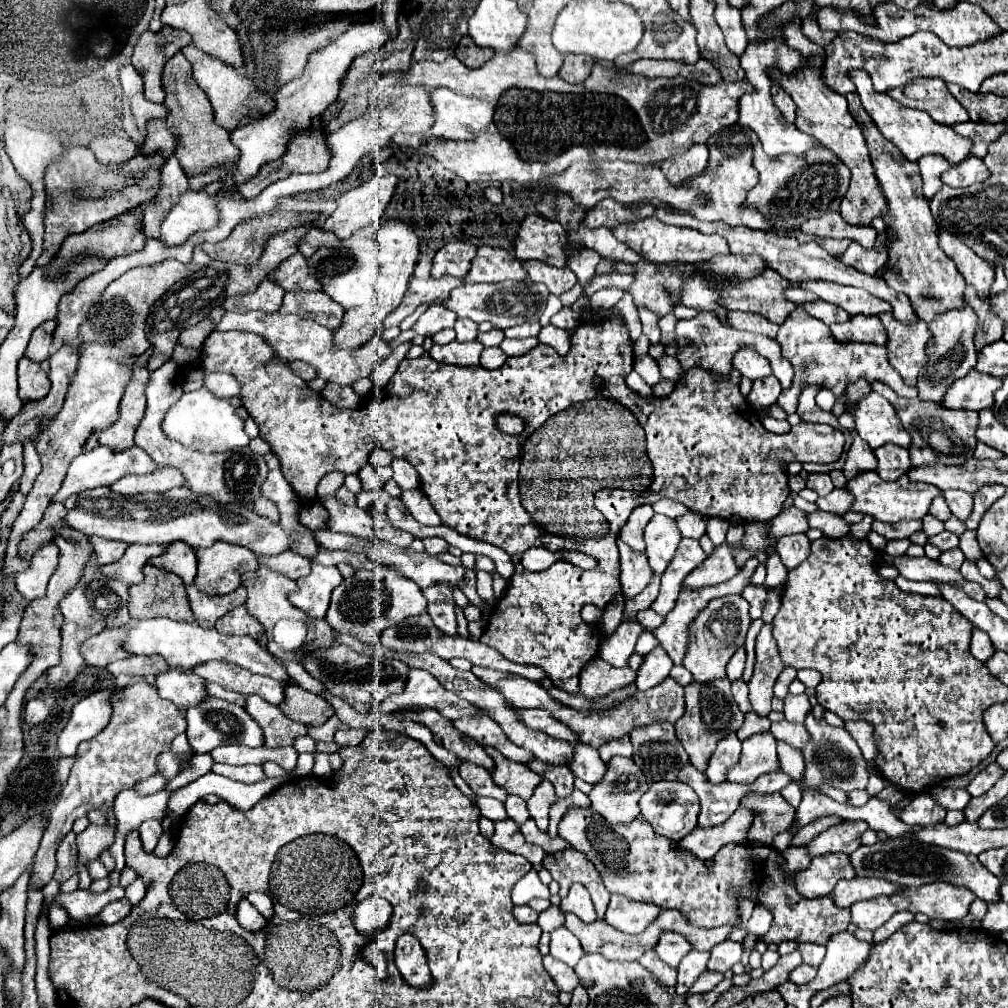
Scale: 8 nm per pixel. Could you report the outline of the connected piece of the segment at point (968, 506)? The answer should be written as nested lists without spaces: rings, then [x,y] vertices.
[[[947,490],[945,494],[945,502],[951,510],[951,514],[959,520],[967,520],[971,510],[973,510],[973,496],[967,492],[959,492],[959,490]]]

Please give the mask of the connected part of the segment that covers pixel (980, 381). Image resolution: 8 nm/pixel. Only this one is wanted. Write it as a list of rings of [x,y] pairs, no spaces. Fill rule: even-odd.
[[[971,370],[965,378],[955,380],[943,400],[941,406],[945,408],[971,408],[971,410],[985,410],[995,404],[993,396],[1001,388],[1001,380],[995,380],[995,376],[981,374],[977,370]]]

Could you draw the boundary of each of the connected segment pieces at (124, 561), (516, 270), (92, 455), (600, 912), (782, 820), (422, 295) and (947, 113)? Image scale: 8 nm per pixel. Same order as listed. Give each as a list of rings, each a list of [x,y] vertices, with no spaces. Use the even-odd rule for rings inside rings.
[[[129,544],[129,548],[125,550],[125,554],[119,562],[101,566],[99,572],[109,578],[115,578],[119,582],[125,582],[127,586],[133,586],[143,580],[141,568],[145,566],[145,562],[153,556],[159,556],[161,552],[165,552],[165,546],[159,546],[159,544],[151,544],[151,546]]]
[[[481,246],[477,250],[477,256],[473,258],[466,279],[467,282],[499,284],[505,280],[523,280],[525,276],[527,272],[523,270],[521,262],[509,250]]]
[[[99,446],[99,448],[91,450],[91,452],[85,452],[83,456],[77,456],[71,462],[69,472],[67,472],[67,476],[63,480],[63,486],[61,486],[61,490],[57,492],[57,496],[53,500],[55,502],[65,502],[71,494],[79,494],[83,490],[97,488],[97,486],[111,486],[115,480],[125,476],[127,470],[153,470],[155,472],[157,468],[161,468],[161,466],[157,466],[155,460],[147,452],[143,452],[143,448],[139,448],[139,446],[133,446],[133,448],[123,450],[123,452],[113,452],[107,446]]]
[[[565,848],[563,852],[547,854],[543,858],[543,866],[545,866],[545,870],[551,872],[553,880],[559,884],[561,899],[567,896],[574,883],[583,884],[593,898],[597,918],[603,920],[607,904],[609,904],[609,892],[603,888],[603,880],[599,878],[591,860],[587,860],[587,856],[583,856],[583,852]]]
[[[781,794],[747,796],[747,800],[743,800],[741,806],[755,808],[755,812],[759,812],[749,832],[749,842],[757,842],[757,844],[769,846],[779,832],[789,830],[795,818],[795,808],[787,804]]]
[[[443,276],[439,280],[435,278],[427,278],[427,280],[419,280],[419,278],[413,278],[399,308],[393,310],[387,320],[385,320],[385,326],[391,328],[391,326],[399,326],[403,322],[403,318],[407,318],[409,314],[415,312],[417,306],[421,304],[431,304],[435,300],[439,302],[445,302],[451,294],[453,288],[461,286],[463,280],[457,280],[457,278],[449,278],[449,276]]]
[[[919,78],[887,94],[907,108],[927,112],[937,124],[943,126],[953,126],[969,120],[967,110],[951,96],[945,82],[939,78]]]

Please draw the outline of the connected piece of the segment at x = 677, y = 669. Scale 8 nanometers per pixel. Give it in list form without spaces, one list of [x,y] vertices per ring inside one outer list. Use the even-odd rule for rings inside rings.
[[[673,666],[671,678],[673,678],[677,684],[681,684],[681,686],[687,686],[687,684],[693,682],[693,676],[691,676],[683,666]]]

